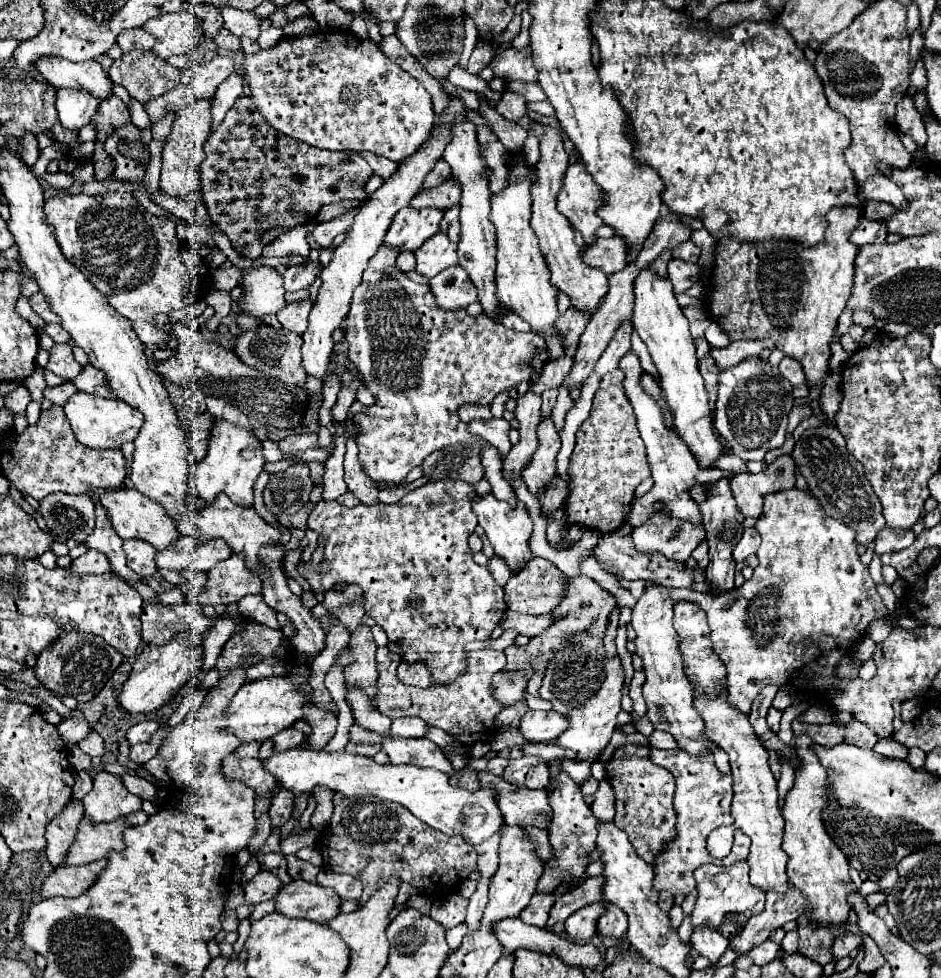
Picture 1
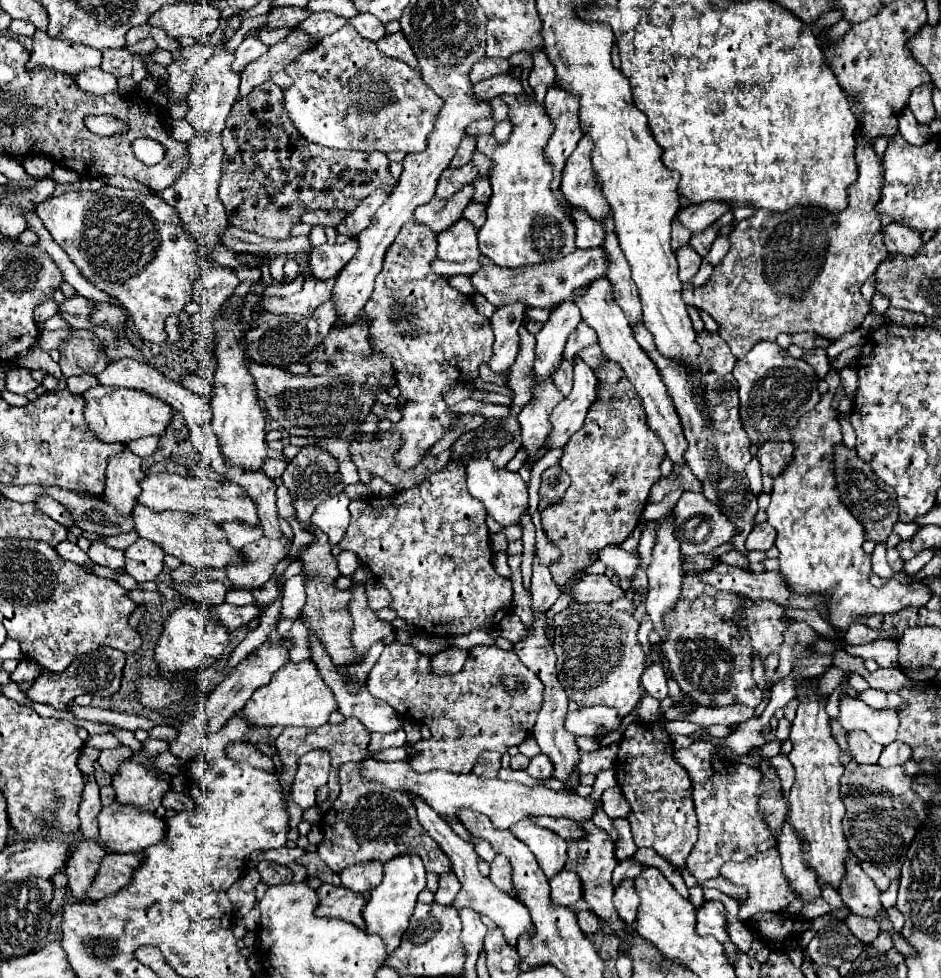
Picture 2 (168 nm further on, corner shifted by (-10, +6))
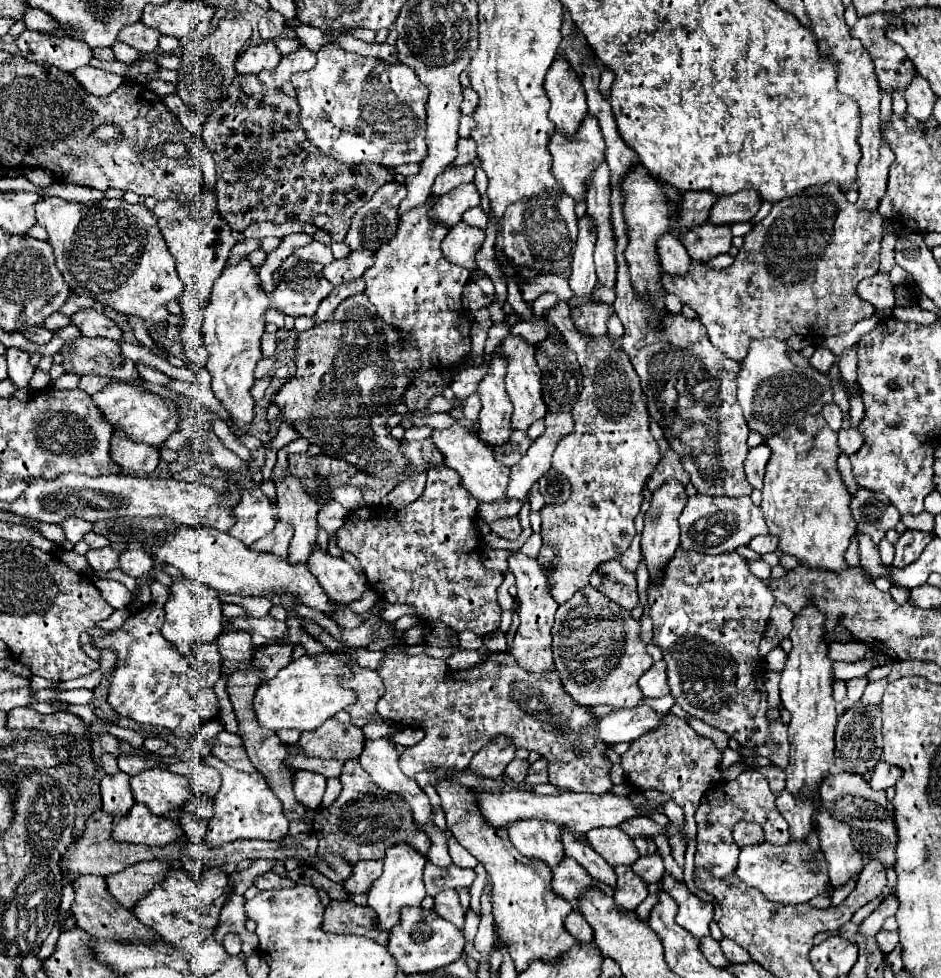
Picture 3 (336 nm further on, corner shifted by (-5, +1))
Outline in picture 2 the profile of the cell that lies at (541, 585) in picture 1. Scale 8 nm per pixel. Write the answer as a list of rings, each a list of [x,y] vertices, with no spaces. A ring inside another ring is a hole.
[[[584,575],[574,587],[574,599],[580,603],[588,601],[612,603],[624,595],[626,591],[620,585],[612,583],[606,575]]]

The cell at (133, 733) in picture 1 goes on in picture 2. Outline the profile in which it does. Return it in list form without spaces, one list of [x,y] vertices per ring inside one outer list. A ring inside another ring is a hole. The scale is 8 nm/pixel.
[[[156,725],[152,731],[150,731],[150,739],[160,739],[160,741],[168,741],[172,743],[172,739],[178,737],[176,729],[168,727],[168,725]]]

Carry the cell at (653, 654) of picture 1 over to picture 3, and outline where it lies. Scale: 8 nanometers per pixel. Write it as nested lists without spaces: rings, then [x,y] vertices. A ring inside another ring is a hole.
[[[669,480],[669,482],[665,482],[665,486],[661,486],[661,488],[657,488],[657,492],[653,492],[651,508],[645,514],[645,528],[643,528],[643,534],[641,534],[641,552],[645,556],[645,564],[647,564],[649,576],[651,576],[655,586],[661,584],[665,566],[671,562],[675,550],[679,548],[677,518],[681,514],[681,508],[685,506],[685,500],[687,500],[685,486],[679,484],[677,480]]]

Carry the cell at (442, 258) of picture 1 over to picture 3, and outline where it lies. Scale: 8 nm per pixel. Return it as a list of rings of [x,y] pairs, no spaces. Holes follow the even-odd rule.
[[[461,222],[447,232],[447,236],[441,242],[441,252],[451,264],[473,270],[475,268],[475,254],[481,248],[483,238],[485,238],[483,230],[471,228],[469,224]]]

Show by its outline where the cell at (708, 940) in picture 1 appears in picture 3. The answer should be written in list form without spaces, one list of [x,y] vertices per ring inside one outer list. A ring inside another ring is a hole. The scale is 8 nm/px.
[[[665,874],[661,880],[661,888],[671,894],[671,898],[679,904],[677,924],[681,924],[695,938],[709,936],[709,922],[713,920],[713,904],[703,902],[699,896],[687,890],[681,882],[677,882],[671,874]]]

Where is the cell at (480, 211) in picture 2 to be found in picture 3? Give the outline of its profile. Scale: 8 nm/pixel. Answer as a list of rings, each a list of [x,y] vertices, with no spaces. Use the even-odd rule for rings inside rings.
[[[475,206],[475,208],[471,208],[471,210],[467,210],[463,214],[463,222],[467,222],[469,226],[475,226],[475,228],[485,230],[487,228],[487,222],[489,222],[489,216],[485,214],[485,210],[481,206]]]

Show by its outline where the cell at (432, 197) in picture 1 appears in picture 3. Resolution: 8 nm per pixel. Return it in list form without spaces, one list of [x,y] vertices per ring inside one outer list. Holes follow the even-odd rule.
[[[465,164],[465,166],[449,166],[445,168],[443,174],[439,174],[435,178],[435,184],[433,184],[433,196],[443,196],[445,192],[451,192],[453,188],[457,188],[459,184],[465,184],[465,182],[473,182],[473,176],[475,176],[475,168],[473,164]]]

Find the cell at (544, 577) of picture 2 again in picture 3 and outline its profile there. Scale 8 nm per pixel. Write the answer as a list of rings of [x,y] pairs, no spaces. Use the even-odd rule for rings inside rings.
[[[531,534],[529,538],[527,538],[527,542],[523,544],[523,548],[521,548],[521,552],[525,554],[525,556],[531,556],[533,560],[537,560],[537,554],[539,554],[539,550],[541,550],[541,536],[539,534]]]

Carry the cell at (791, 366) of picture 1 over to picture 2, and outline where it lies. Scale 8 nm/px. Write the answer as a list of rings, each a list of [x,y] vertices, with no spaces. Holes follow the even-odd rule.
[[[826,349],[806,351],[804,361],[810,363],[810,365],[816,369],[816,373],[818,373],[820,379],[824,379],[824,377],[828,375],[828,371],[830,371],[830,361],[828,361],[828,355],[826,355]]]

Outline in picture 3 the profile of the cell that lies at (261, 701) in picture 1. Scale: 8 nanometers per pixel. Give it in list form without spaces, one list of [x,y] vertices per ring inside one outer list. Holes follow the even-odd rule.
[[[301,656],[299,660],[293,660],[289,666],[281,668],[275,678],[265,680],[253,698],[253,710],[257,714],[257,720],[267,730],[281,730],[281,728],[295,728],[299,732],[303,730],[315,730],[325,720],[333,718],[339,710],[349,706],[353,702],[353,692],[347,688],[341,688],[337,682],[337,676],[341,674],[343,666],[339,660],[333,660],[333,656]]]

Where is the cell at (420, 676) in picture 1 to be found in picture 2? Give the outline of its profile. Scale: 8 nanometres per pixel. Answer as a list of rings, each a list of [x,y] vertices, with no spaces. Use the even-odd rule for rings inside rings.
[[[448,647],[432,657],[432,669],[436,675],[454,675],[464,667],[466,659],[468,659],[468,651],[458,647]]]

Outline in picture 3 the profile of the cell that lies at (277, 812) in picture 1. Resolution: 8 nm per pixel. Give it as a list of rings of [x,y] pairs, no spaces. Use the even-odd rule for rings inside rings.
[[[297,770],[293,774],[293,792],[305,808],[319,808],[325,792],[325,776],[309,770]]]

